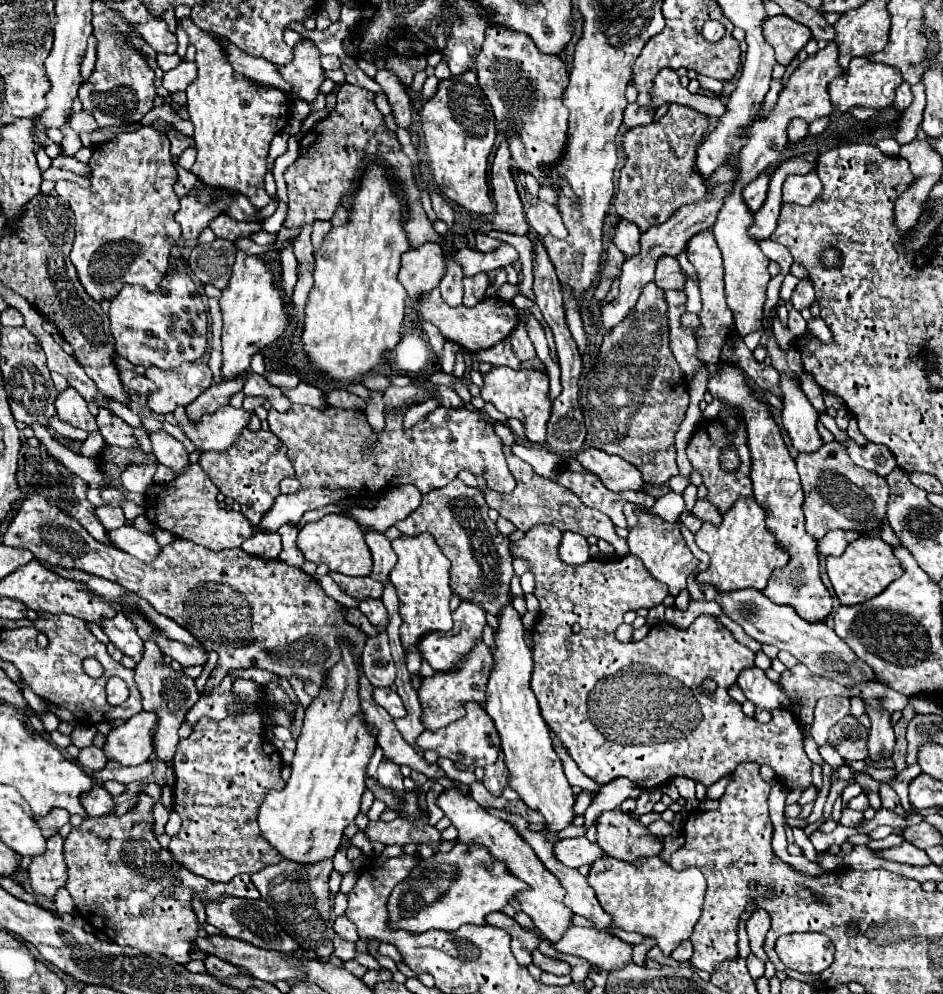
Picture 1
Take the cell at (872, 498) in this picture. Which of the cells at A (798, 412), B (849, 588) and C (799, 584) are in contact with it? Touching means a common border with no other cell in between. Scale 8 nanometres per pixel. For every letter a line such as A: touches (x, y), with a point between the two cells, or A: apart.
A: touches (811, 451)
B: touches (868, 535)
C: touches (803, 502)

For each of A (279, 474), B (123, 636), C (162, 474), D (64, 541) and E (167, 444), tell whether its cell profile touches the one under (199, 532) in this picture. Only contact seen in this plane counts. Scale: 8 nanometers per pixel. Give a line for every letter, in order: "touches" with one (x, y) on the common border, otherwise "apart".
A: touches (208, 476)
B: apart
C: touches (166, 483)
D: touches (205, 546)
E: touches (183, 470)

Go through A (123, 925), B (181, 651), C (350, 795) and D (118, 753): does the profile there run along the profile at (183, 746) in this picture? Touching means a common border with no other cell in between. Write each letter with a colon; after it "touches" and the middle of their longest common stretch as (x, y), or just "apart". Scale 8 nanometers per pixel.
A: touches (202, 875)
B: apart
C: touches (258, 823)
D: apart

